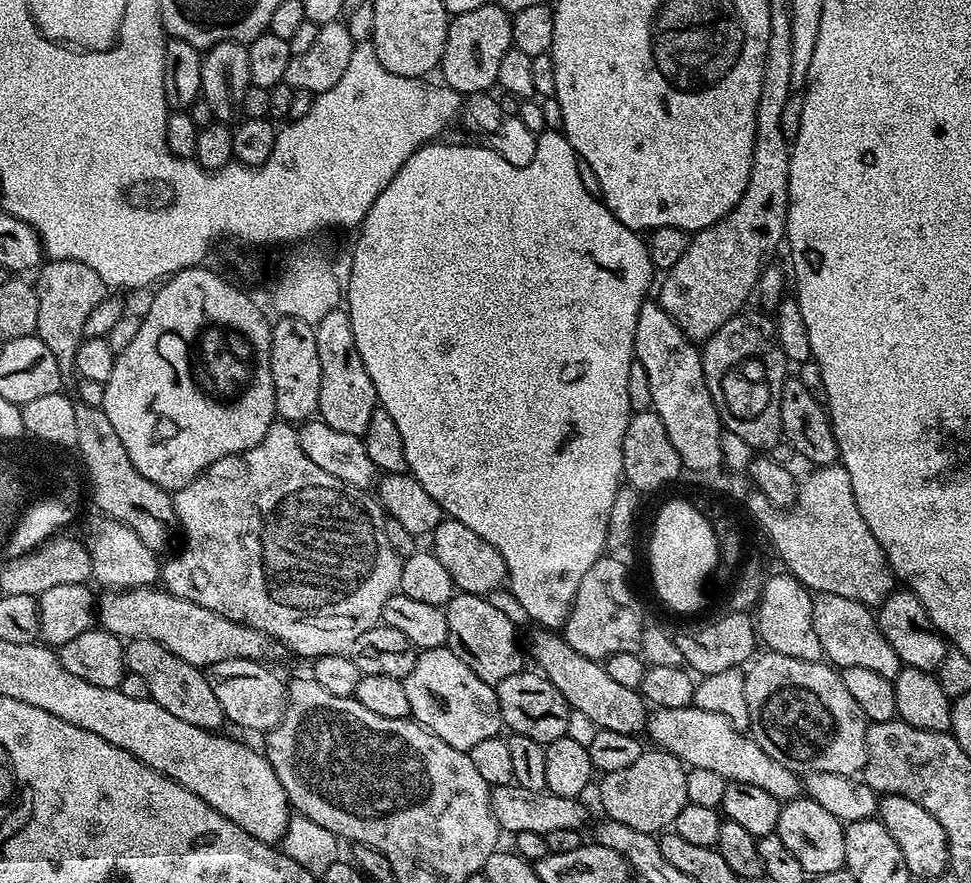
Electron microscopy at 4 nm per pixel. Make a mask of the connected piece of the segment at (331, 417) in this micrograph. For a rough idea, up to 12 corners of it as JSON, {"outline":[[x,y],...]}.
{"outline":[[338,307],[314,327],[319,419],[363,437],[378,401]]}

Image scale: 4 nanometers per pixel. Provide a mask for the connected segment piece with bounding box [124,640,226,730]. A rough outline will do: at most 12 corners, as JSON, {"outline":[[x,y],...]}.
{"outline":[[129,640],[128,672],[174,718],[225,727],[207,675],[166,646]]}

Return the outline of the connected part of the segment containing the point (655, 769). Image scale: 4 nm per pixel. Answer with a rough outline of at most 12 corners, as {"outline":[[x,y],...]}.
{"outline":[[663,750],[599,777],[607,819],[663,833],[689,803],[688,768]]}

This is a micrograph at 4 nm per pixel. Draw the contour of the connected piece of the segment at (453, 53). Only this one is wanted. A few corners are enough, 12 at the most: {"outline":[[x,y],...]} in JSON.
{"outline":[[486,2],[449,19],[439,75],[487,93],[512,47],[512,16]]}

